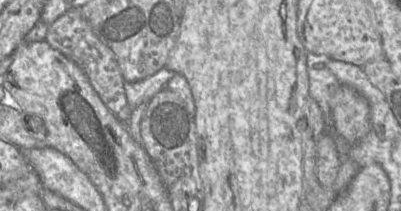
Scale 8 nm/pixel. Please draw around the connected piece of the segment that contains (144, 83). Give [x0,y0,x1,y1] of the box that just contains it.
[124,68,174,110]

